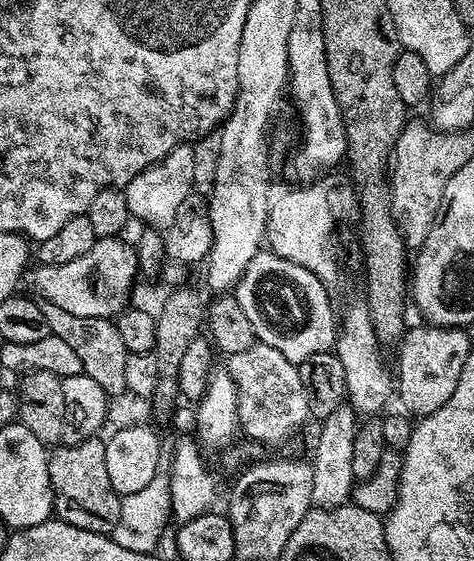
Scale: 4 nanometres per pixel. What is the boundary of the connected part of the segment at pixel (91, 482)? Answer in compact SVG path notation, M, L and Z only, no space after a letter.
M100 439L79 441L76 445L64 443L51 450L48 465L50 483L55 497L55 516L74 527L82 527L86 531L108 535L111 534L112 528L118 523L121 496L111 486L109 472L106 471L106 451L104 447L105 442Z

